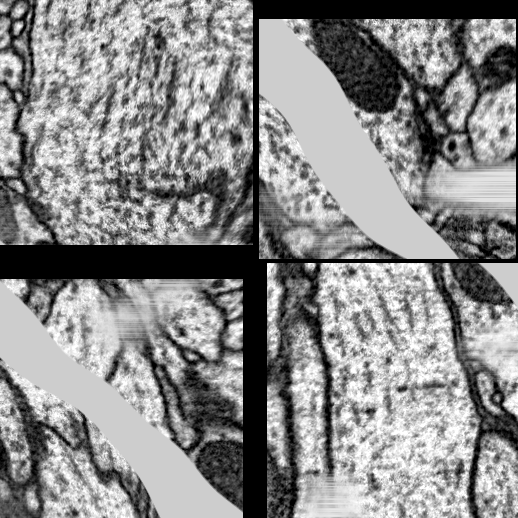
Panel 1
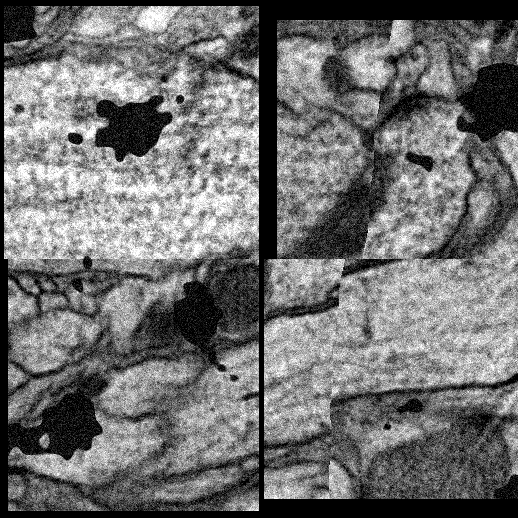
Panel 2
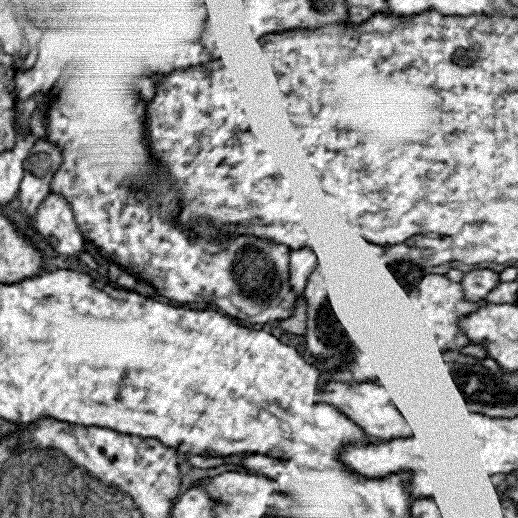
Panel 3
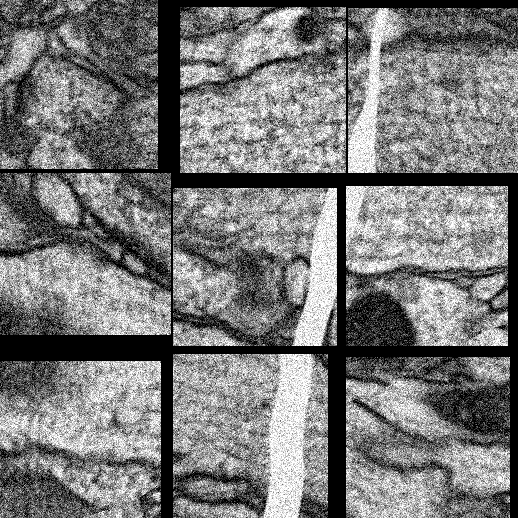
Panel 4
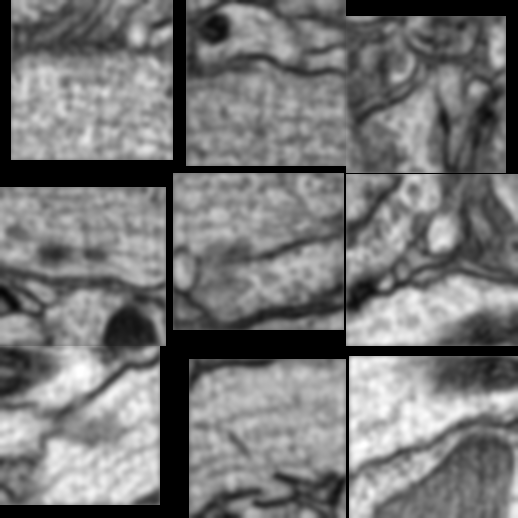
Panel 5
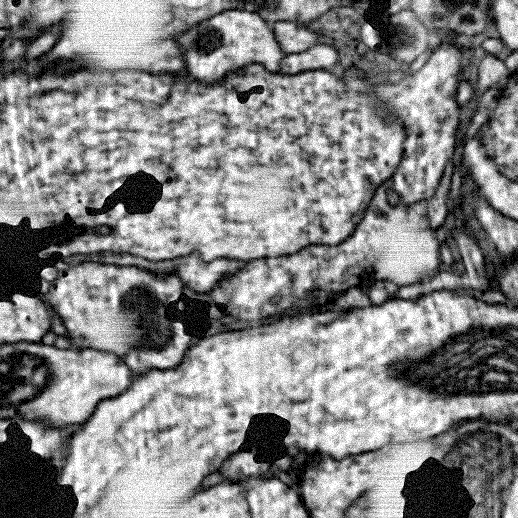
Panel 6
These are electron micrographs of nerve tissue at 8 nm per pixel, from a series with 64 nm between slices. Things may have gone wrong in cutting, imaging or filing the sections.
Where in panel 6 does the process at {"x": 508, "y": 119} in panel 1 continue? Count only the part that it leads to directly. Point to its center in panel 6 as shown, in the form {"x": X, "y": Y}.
{"x": 292, "y": 39}

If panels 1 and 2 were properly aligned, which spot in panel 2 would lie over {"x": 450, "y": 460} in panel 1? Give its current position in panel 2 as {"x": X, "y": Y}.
{"x": 464, "y": 274}

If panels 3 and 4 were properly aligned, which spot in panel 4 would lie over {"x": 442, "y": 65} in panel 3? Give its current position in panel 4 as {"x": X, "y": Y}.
{"x": 431, "y": 90}

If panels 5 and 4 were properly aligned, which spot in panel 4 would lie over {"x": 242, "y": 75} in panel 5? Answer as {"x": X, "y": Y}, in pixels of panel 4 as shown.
{"x": 286, "y": 77}

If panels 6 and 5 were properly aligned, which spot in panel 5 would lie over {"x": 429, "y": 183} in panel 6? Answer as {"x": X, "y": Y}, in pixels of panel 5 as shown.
{"x": 436, "y": 194}

